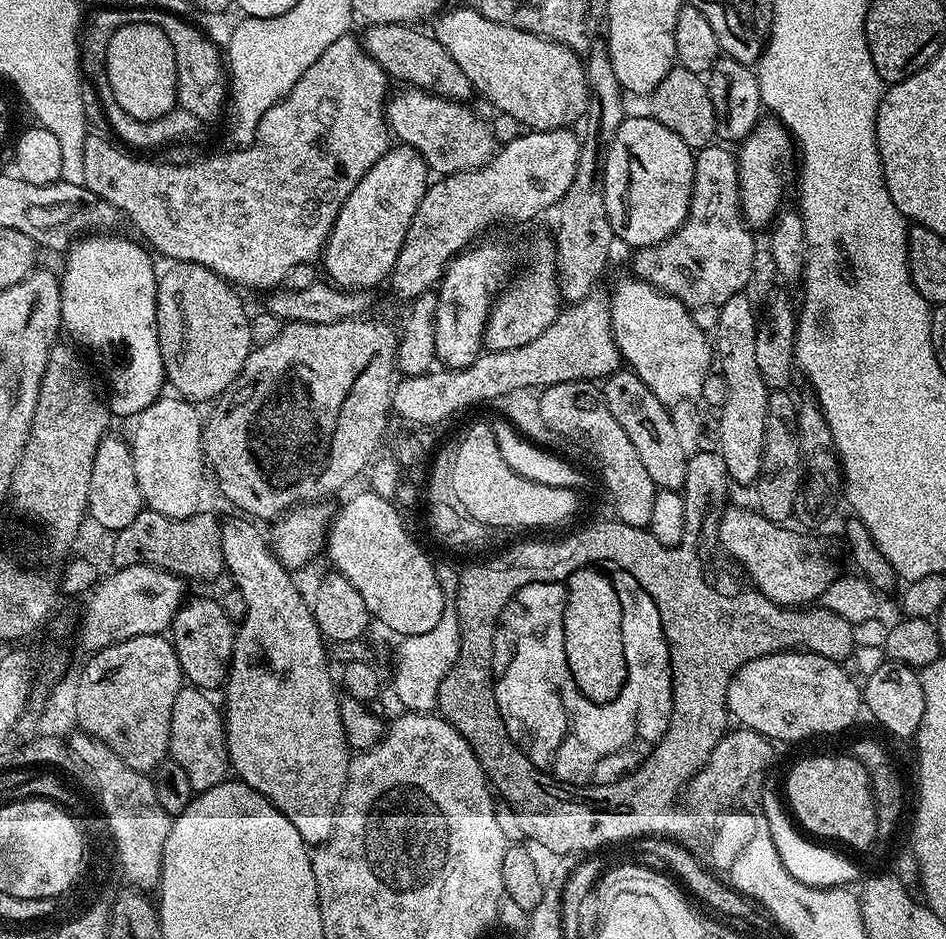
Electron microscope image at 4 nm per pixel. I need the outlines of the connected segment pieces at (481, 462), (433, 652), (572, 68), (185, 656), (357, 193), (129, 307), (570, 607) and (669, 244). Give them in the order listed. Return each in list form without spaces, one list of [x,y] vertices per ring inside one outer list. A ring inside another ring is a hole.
[[[488,422],[474,425],[456,444],[454,491],[458,493],[458,498],[462,506],[466,506],[468,513],[492,530],[496,528],[548,528],[551,524],[560,524],[572,516],[568,508],[574,507],[574,500],[577,498],[577,493],[573,489],[540,485],[515,473],[500,455],[491,423]]]
[[[452,564],[435,565],[438,586],[442,590],[442,618],[426,634],[405,636],[396,648],[396,673],[392,676],[392,688],[400,699],[401,709],[410,712],[431,713],[436,708],[438,686],[442,678],[454,666],[460,649],[460,623],[458,622],[458,578],[460,572]]]
[[[461,6],[448,12],[436,24],[434,29],[436,41],[462,66],[462,74],[470,78],[473,89],[480,92],[500,112],[505,112],[512,120],[525,124],[525,129],[533,132],[545,132],[555,128],[566,128],[575,125],[575,120],[585,115],[590,107],[588,79],[584,73],[584,60],[577,53],[571,52],[545,36],[530,34],[526,30],[518,30],[514,26],[506,26],[498,22],[490,22],[482,14],[470,7]]]
[[[219,599],[191,600],[180,605],[172,620],[172,649],[176,651],[180,670],[191,687],[201,690],[219,689],[228,679],[228,666],[232,662],[238,628],[220,605]]]
[[[402,143],[389,147],[388,152],[382,154],[382,158],[374,162],[374,166],[370,166],[370,170],[360,179],[358,186],[354,186],[354,190],[340,207],[340,213],[322,253],[324,268],[328,271],[327,279],[345,290],[369,290],[368,288],[382,283],[383,280],[385,283],[391,277],[392,267],[398,262],[398,254],[406,242],[406,230],[410,230],[414,210],[418,210],[418,202],[422,202],[429,183],[429,166],[418,150]]]
[[[86,236],[69,247],[59,279],[61,323],[75,335],[79,347],[98,352],[108,368],[113,390],[109,411],[115,417],[131,419],[160,398],[166,380],[156,326],[158,272],[143,245],[106,236]]]
[[[579,567],[569,573],[566,580],[566,606],[563,608],[563,641],[567,665],[571,671],[588,672],[588,680],[582,684],[582,691],[591,700],[596,700],[596,696],[608,698],[610,692],[622,690],[626,676],[621,602],[611,579],[598,572],[601,571]],[[606,668],[610,674],[604,674],[604,680],[598,682],[596,672],[606,672]]]
[[[713,142],[707,148],[699,149],[694,166],[694,182],[688,214],[680,227],[672,235],[649,248],[638,248],[631,253],[632,268],[637,277],[647,284],[665,292],[668,296],[678,298],[690,310],[712,308],[726,303],[731,296],[739,296],[745,291],[747,279],[750,278],[751,262],[758,244],[752,241],[750,228],[741,215],[739,198],[739,170],[737,157],[726,149],[719,148]]]

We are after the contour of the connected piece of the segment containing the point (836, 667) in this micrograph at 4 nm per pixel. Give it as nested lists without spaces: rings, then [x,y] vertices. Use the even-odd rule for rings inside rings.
[[[807,650],[771,652],[769,656],[746,662],[736,671],[728,687],[728,711],[731,719],[739,727],[756,731],[772,742],[804,740],[807,736],[828,736],[832,733],[851,729],[853,725],[850,723],[850,718],[858,718],[852,713],[852,708],[862,708],[862,692],[858,684],[855,684],[848,677],[848,672],[844,667],[843,663],[827,660],[817,656],[815,652]],[[832,706],[840,708],[840,712],[836,714],[832,710]],[[822,708],[828,710],[828,714],[824,714],[824,716],[834,716],[834,718],[840,716],[840,720],[822,722],[820,720],[822,718]]]

